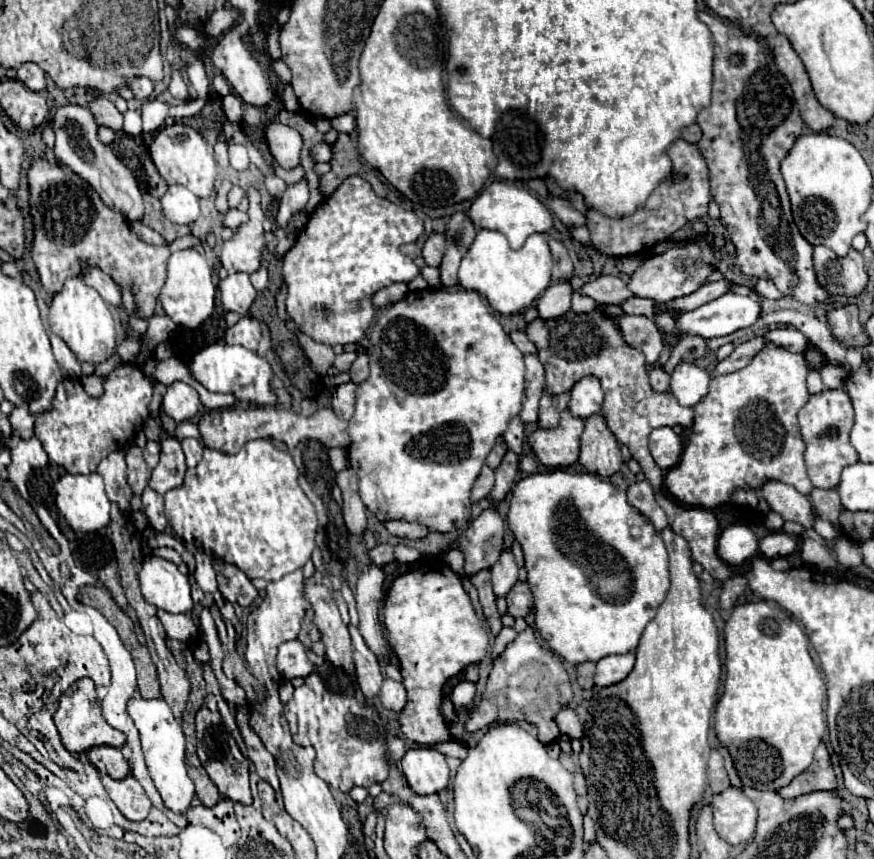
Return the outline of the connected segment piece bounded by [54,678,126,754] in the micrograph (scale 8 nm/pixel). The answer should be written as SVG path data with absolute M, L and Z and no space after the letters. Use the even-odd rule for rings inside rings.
M80 678L78 682L74 682L60 698L60 706L54 714L54 722L58 726L58 732L62 736L62 744L66 746L66 750L74 752L74 754L80 754L80 752L86 752L90 750L90 746L102 746L102 744L108 744L108 746L114 746L114 748L122 748L122 744L126 742L126 736L112 728L104 716L102 716L102 710L100 710L100 700L96 696L96 688L94 688L94 682L90 678Z

